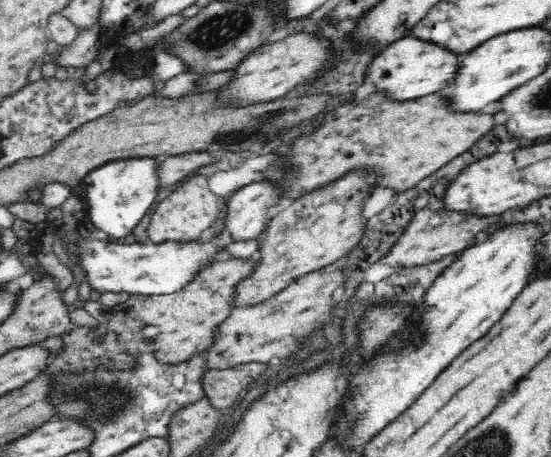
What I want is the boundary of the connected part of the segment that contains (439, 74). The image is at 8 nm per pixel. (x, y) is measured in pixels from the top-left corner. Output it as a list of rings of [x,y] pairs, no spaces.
[[[412,35],[392,43],[381,51],[365,69],[364,83],[372,83],[376,92],[392,102],[409,102],[440,91],[446,81],[451,81],[458,71],[462,55],[449,53],[434,43],[424,43]]]

